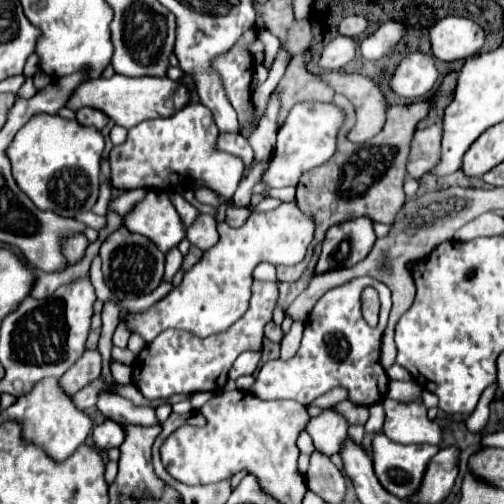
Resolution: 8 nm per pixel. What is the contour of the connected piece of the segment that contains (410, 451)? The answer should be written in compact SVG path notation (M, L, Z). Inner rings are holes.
M377 433L373 437L373 469L381 485L399 499L409 497L421 485L421 477L425 473L427 461L439 451L437 445L401 445L393 443L385 433Z

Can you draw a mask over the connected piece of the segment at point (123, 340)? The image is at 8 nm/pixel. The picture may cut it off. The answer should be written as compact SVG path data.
M119 317L119 325L117 325L115 333L113 333L113 345L117 345L117 347L127 347L129 335L131 335L131 331L129 331L129 327L127 327L127 321L125 321L123 317Z

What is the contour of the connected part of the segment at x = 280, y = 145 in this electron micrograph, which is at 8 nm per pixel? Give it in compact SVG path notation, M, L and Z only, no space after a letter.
M305 101L293 105L283 127L277 133L275 153L271 157L271 165L263 175L263 183L269 187L297 187L299 177L309 169L315 169L329 161L337 151L337 133L345 123L345 111L335 103L321 101Z

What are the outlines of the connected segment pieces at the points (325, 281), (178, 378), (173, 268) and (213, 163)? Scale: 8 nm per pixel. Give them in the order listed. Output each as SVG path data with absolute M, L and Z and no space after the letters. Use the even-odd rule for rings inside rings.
M449 187L449 189L443 189L443 191L427 193L423 197L415 197L415 199L411 199L411 201L407 201L403 205L403 209L395 217L391 233L385 239L377 239L375 247L371 249L371 253L361 263L357 263L355 267L349 267L349 269L335 269L333 275L325 275L325 273L315 275L313 281L309 283L309 287L287 309L287 315L291 315L291 319L295 323L291 325L289 333L281 341L281 359L291 359L297 353L299 341L301 341L301 335L303 335L303 321L307 319L307 315L313 309L313 305L317 303L317 299L323 293L327 293L329 289L333 289L333 287L337 287L341 283L347 283L353 277L369 275L369 277L373 277L377 281L383 281L391 289L392 309L387 329L385 329L385 333L383 333L381 338L381 357L379 361L384 369L389 369L395 363L394 335L397 321L411 307L413 297L416 294L414 281L406 268L407 264L409 261L417 259L417 257L427 257L443 241L451 241L457 229L461 229L463 225L467 225L469 221L473 221L475 217L479 217L481 213L495 211L497 207L473 207L473 205L477 205L477 197L481 197L483 191L489 191L489 189Z
M253 281L253 295L251 295L247 313L241 317L241 321L237 321L225 333L217 333L205 339L193 337L189 333L181 333L181 331L161 333L157 339L147 343L143 351L137 355L133 363L133 383L139 387L139 391L147 401L169 399L173 395L183 395L183 393L191 395L197 391L213 391L213 393L221 391L233 361L243 351L261 349L263 327L273 319L277 297L279 297L277 283Z
M173 249L167 253L167 275L165 275L165 279L169 279L169 281L173 281L173 275L179 271L179 265L181 265L179 255L181 255L179 249Z
M199 101L189 103L181 111L165 119L151 119L129 129L127 141L117 145L109 153L111 179L115 189L157 189L159 185L149 183L149 177L159 177L161 191L171 193L175 187L187 187L189 183L203 181L209 189L215 189L223 197L233 197L241 175L241 157L217 149L219 129L213 115Z

